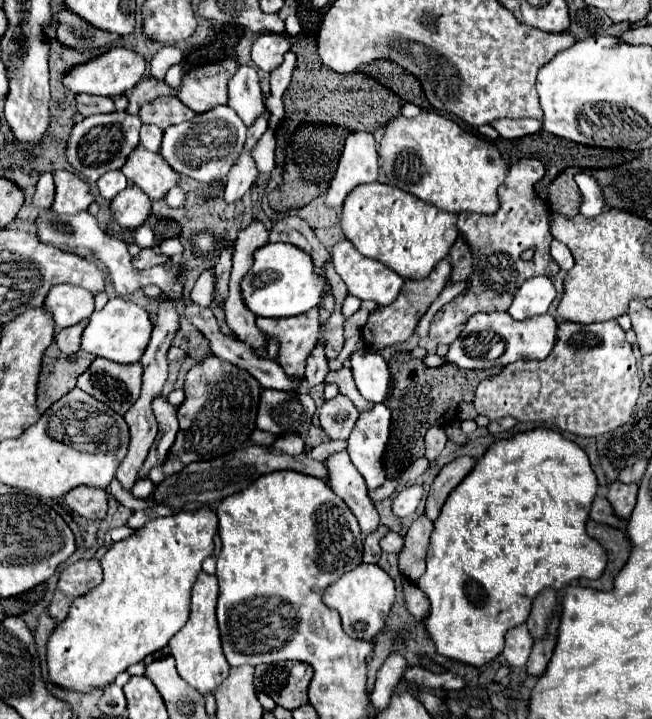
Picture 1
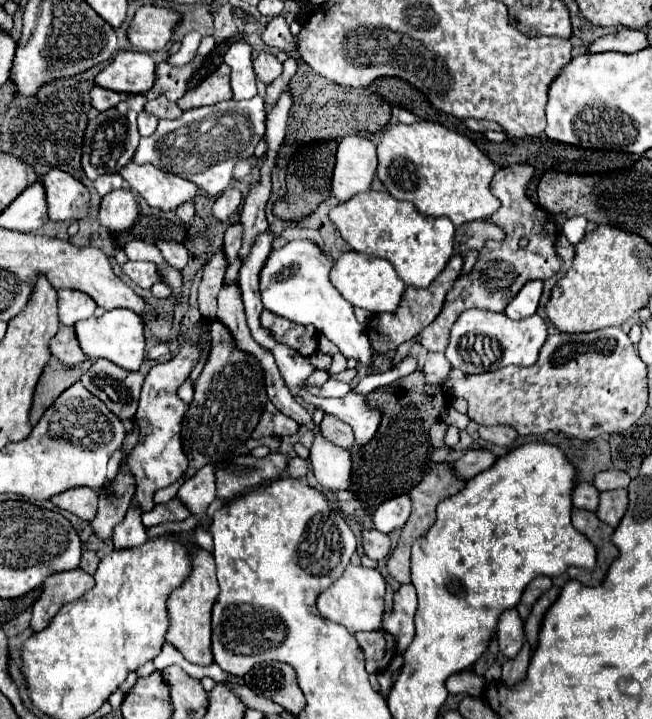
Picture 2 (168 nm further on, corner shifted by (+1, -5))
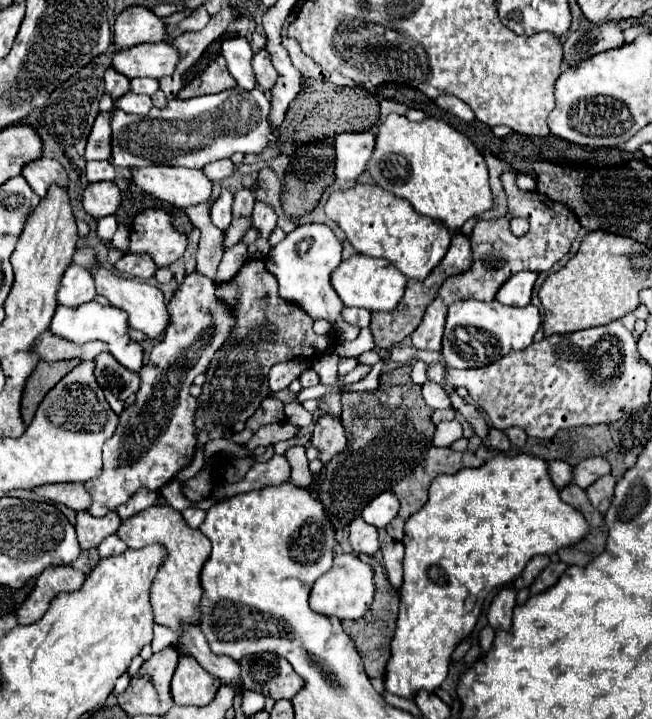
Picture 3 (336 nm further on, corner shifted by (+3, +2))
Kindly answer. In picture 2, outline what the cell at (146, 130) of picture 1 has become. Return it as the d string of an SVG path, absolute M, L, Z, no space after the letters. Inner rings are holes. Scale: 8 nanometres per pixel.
M141 111L137 115L137 123L139 123L139 133L141 135L153 135L153 131L157 129L157 117L149 115L147 111Z

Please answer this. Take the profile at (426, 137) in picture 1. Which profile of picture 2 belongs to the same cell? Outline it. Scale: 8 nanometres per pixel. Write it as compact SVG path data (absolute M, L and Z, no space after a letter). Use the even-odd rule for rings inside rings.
M415 121L413 125L391 125L379 145L379 181L395 197L415 203L417 211L429 217L449 217L455 227L487 219L499 209L499 201L491 195L489 183L497 167L481 153L475 143L439 123Z

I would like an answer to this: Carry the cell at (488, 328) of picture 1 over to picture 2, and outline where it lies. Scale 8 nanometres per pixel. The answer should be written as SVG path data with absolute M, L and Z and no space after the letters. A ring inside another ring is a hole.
M467 309L459 315L451 329L451 341L445 351L445 357L455 369L465 373L485 373L497 371L507 365L523 365L529 367L537 361L539 349L547 339L547 325L535 313L525 319L509 319L505 313L493 313L483 309Z

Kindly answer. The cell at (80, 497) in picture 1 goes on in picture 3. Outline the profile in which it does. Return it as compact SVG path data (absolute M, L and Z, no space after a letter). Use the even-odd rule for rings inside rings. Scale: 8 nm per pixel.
M47 484L35 488L35 494L51 502L65 504L75 512L87 510L91 506L91 494L85 490L83 484Z

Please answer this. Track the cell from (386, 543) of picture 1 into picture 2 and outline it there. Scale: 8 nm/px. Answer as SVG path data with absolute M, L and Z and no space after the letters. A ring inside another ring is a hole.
M363 529L361 531L361 537L363 537L363 551L369 559L375 559L375 561L381 561L389 555L389 549L391 549L391 541L385 533L379 533L375 529Z

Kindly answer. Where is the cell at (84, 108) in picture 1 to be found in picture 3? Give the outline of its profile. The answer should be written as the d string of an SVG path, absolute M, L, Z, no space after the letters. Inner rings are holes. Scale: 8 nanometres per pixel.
M107 68L107 72L105 72L105 92L113 100L117 100L119 96L127 94L127 90L129 90L129 78L119 74L119 72L115 72L113 68Z

